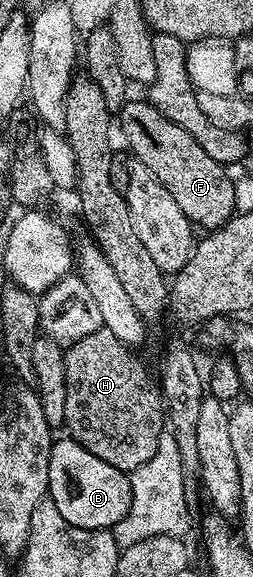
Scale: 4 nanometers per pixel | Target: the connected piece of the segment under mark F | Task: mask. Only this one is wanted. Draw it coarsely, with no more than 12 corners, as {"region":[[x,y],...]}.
{"region":[[147,99],[118,133],[193,226],[237,212],[233,174]]}

